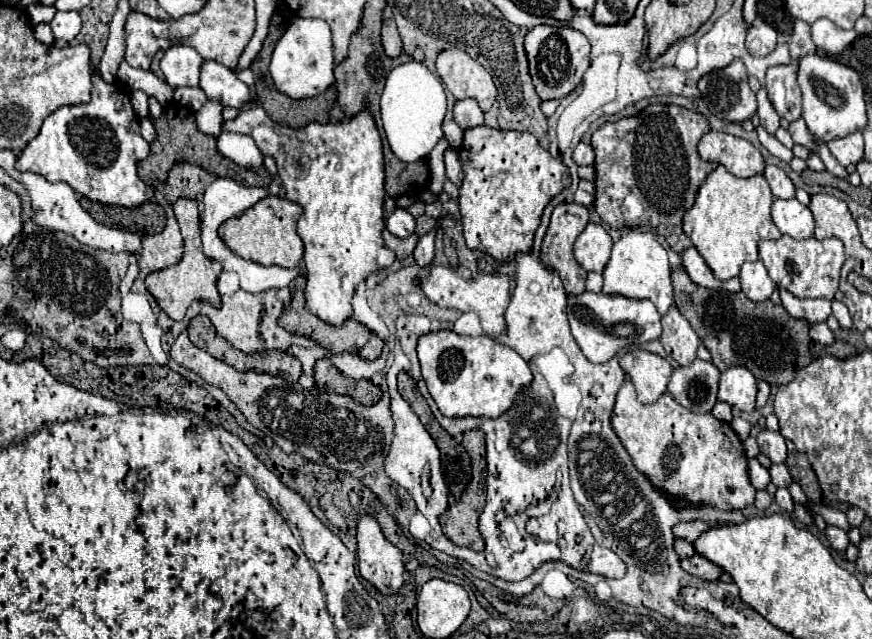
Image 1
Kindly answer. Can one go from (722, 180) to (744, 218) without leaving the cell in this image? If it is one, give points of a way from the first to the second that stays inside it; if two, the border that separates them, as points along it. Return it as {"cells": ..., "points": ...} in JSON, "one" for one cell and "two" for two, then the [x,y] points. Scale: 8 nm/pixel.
{"cells":"one","points":[[731,200]]}

